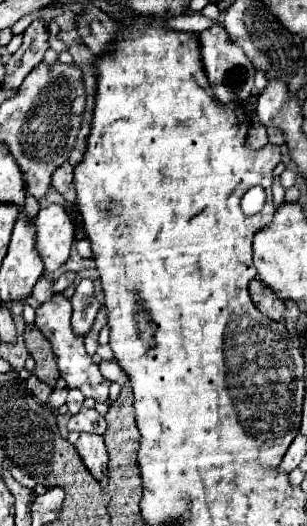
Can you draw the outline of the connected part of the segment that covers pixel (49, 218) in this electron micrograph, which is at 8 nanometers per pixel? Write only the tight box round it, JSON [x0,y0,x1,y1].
[36,203,74,271]

